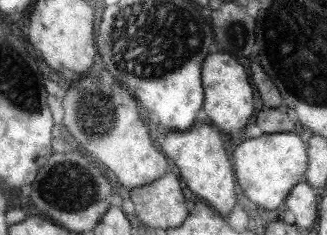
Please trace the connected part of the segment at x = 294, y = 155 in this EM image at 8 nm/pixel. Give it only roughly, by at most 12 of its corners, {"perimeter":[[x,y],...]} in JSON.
{"perimeter":[[295,132],[262,134],[233,151],[244,201],[271,209],[307,169]]}

